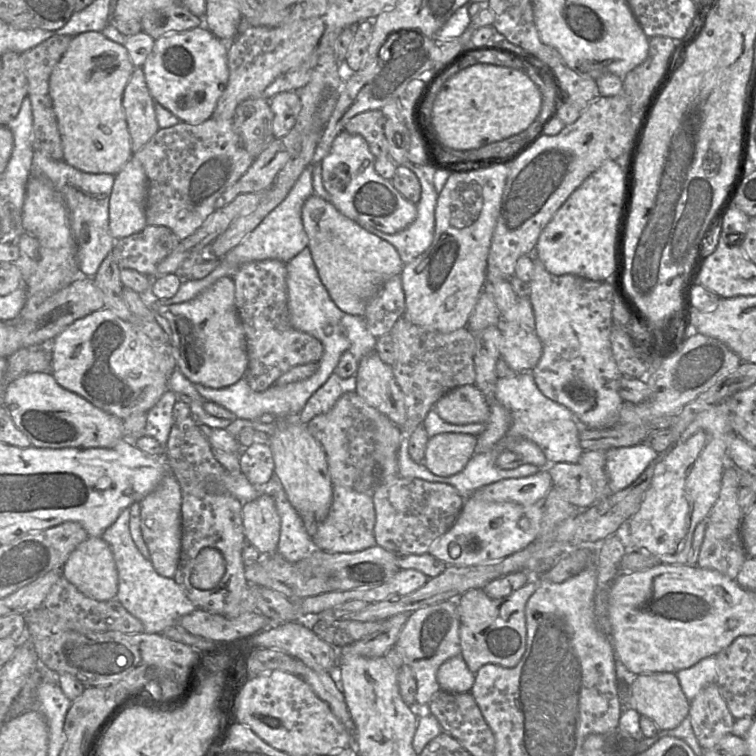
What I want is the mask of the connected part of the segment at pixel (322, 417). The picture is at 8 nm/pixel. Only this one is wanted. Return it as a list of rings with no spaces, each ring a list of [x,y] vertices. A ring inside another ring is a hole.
[[[355,391],[343,394],[326,413],[317,415],[307,424],[308,431],[325,450],[329,475],[333,485],[342,486],[356,492],[371,494],[381,483],[382,477],[398,476],[398,450],[402,439],[401,428],[385,414],[370,406]]]

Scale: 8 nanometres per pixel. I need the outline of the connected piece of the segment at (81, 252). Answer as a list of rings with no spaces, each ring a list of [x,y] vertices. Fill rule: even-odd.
[[[35,150],[32,160],[32,175],[47,178],[63,197],[76,242],[79,274],[94,277],[101,262],[113,250],[116,242],[109,228],[109,199],[115,175],[83,172],[67,164],[64,160],[52,160],[41,151]]]

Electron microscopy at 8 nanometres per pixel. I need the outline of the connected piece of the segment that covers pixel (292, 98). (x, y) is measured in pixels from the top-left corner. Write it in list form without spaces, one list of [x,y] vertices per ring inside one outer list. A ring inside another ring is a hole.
[[[284,91],[273,96],[270,101],[273,112],[272,131],[275,138],[287,135],[297,122],[301,101],[297,91]]]

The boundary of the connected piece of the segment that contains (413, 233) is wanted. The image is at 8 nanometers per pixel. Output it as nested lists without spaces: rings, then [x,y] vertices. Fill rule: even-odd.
[[[413,165],[411,170],[421,183],[421,199],[417,203],[417,217],[405,229],[387,234],[370,224],[359,224],[368,232],[392,244],[404,264],[408,264],[424,253],[432,244],[435,233],[435,210],[439,193],[433,185],[435,171],[426,165]]]

